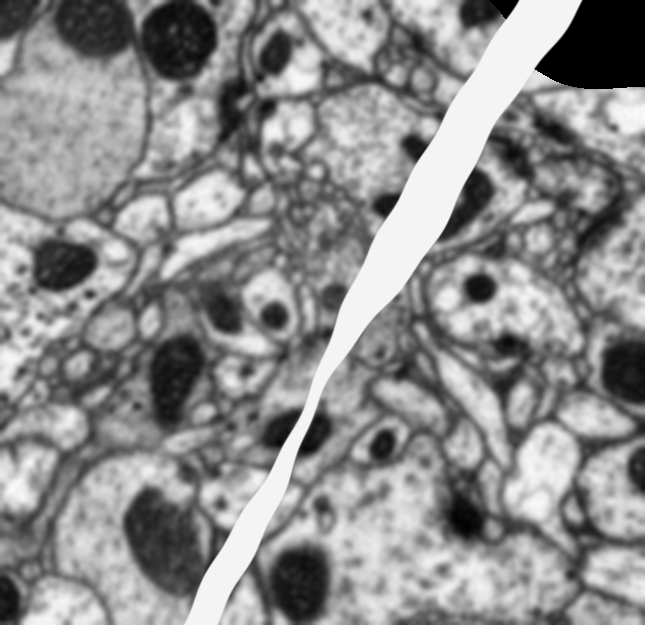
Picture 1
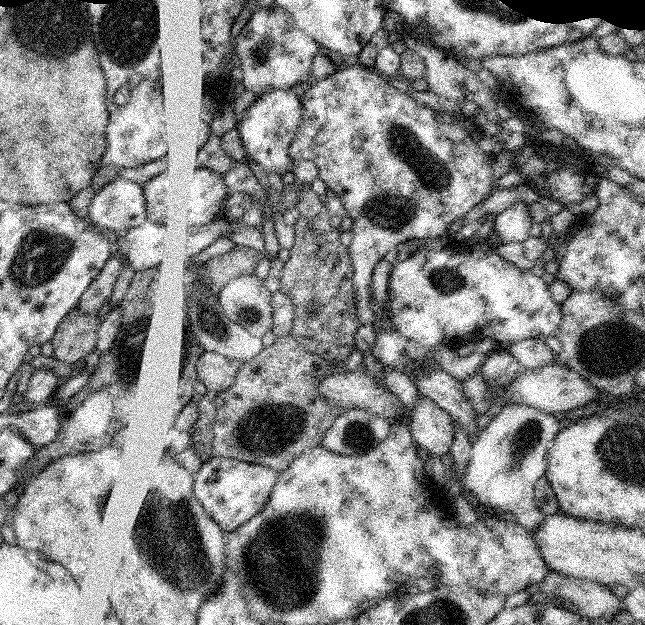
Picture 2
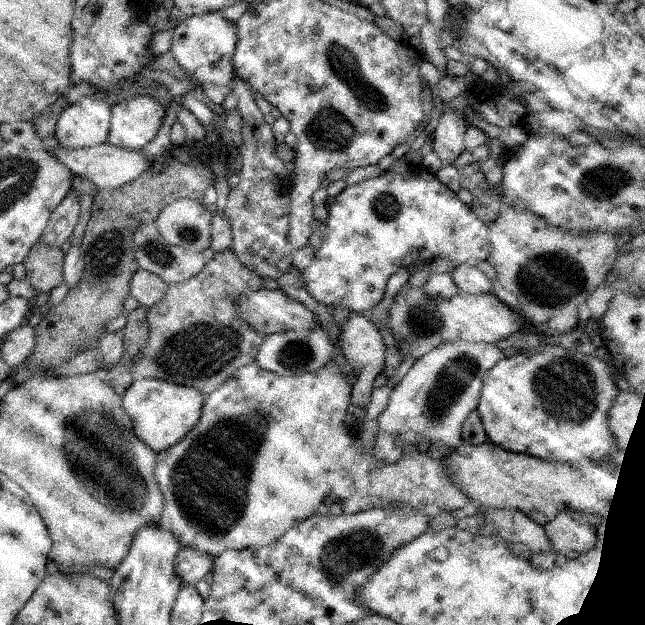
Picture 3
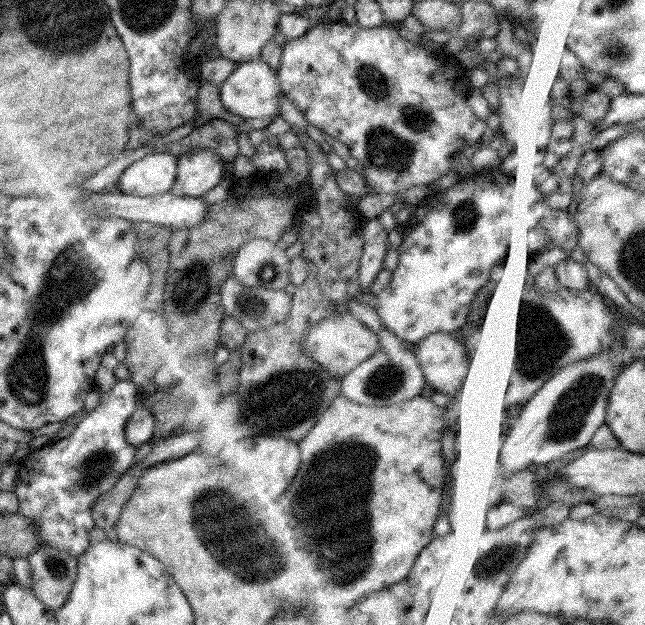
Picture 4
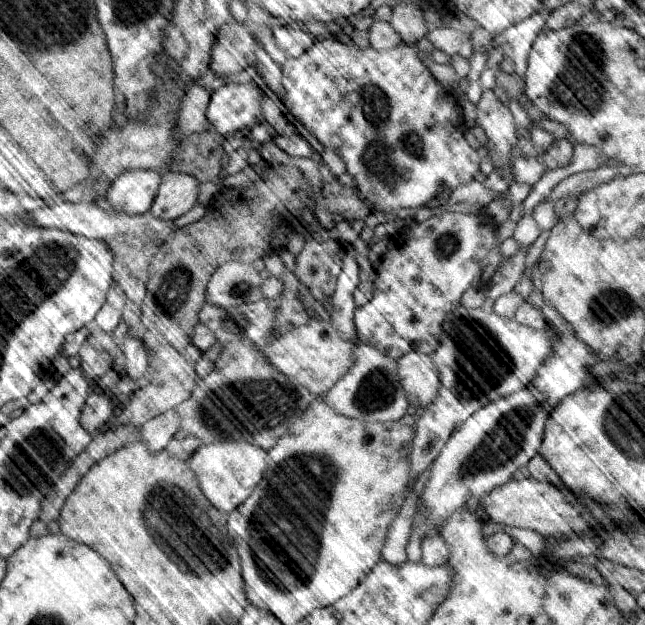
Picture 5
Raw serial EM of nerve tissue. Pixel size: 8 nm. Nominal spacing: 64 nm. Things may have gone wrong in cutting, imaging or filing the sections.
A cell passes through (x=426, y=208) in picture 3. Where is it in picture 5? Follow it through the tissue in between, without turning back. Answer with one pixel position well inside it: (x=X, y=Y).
(x=427, y=269)

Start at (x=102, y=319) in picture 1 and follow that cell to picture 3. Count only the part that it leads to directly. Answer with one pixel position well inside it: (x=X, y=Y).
(x=43, y=265)

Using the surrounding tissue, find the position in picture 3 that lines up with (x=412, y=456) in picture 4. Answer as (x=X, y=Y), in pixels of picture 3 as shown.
(x=311, y=428)

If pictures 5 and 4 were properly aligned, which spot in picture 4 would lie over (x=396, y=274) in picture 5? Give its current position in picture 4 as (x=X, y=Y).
(x=417, y=252)

